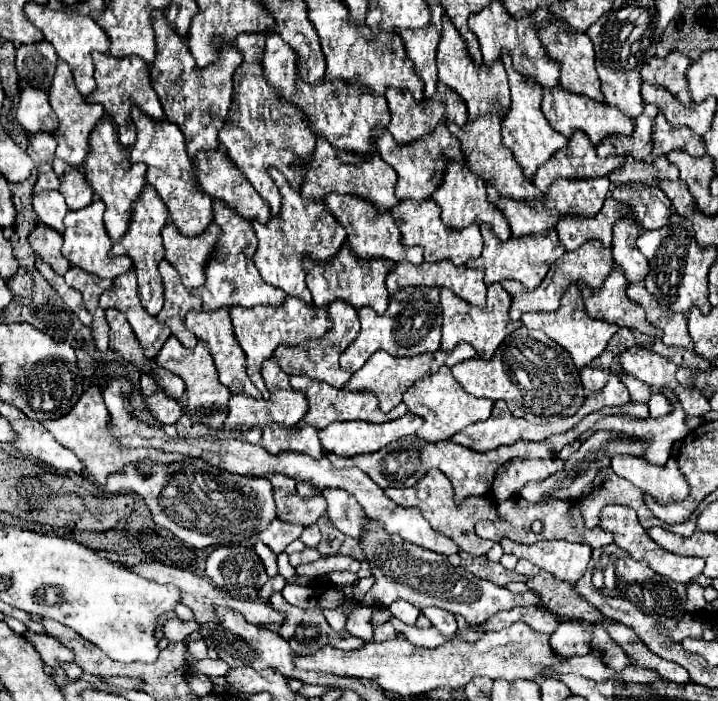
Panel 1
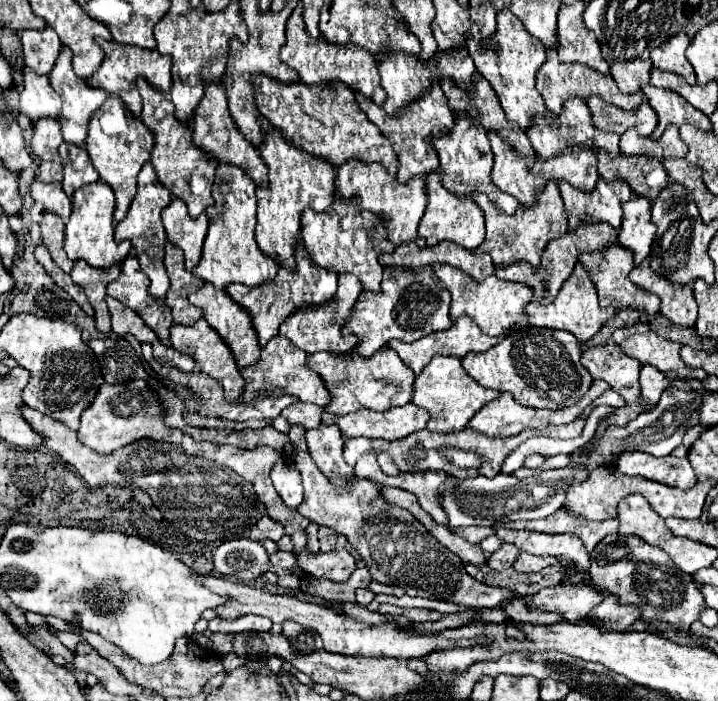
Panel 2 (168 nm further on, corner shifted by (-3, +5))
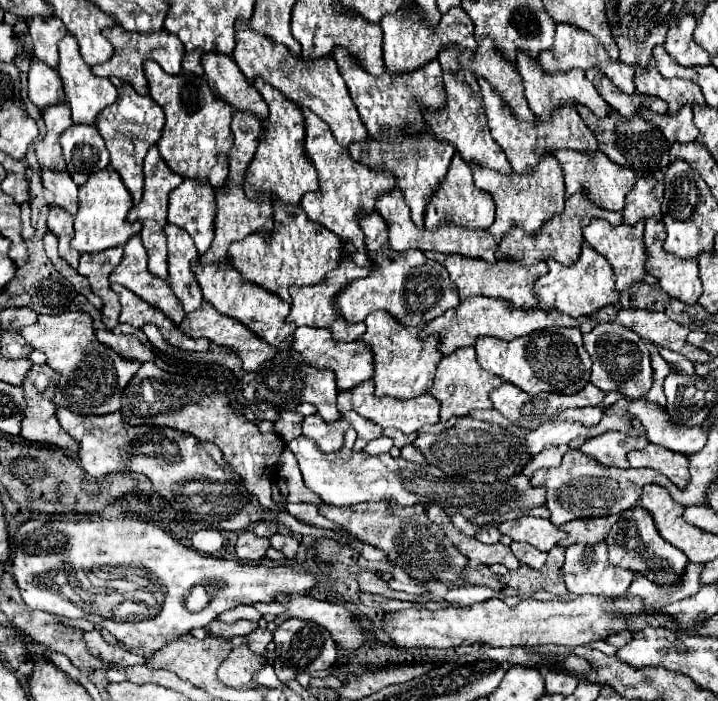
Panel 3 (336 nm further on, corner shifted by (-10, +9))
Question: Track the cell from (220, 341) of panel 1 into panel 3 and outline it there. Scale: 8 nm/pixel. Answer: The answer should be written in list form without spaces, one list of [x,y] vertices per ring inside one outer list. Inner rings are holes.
[[[228,260],[222,262],[222,266],[202,266],[200,262],[196,262],[194,274],[202,286],[204,300],[208,300],[218,312],[246,324],[250,330],[254,330],[254,334],[264,338],[268,344],[278,346],[282,340],[288,338],[288,334],[296,330],[294,324],[286,322],[290,304],[282,302],[282,298],[274,298],[274,294],[266,294],[262,286],[250,286],[248,282],[242,282],[242,274],[238,274],[238,270],[234,270],[234,266],[230,266]]]

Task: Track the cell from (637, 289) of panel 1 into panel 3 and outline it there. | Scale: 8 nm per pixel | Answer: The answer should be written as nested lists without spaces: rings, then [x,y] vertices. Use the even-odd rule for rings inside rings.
[[[646,218],[644,244],[648,250],[646,272],[658,278],[658,286],[670,294],[672,298],[684,304],[696,304],[702,294],[702,284],[698,278],[698,262],[696,258],[674,258],[674,254],[666,254],[664,244],[664,222],[656,218]]]

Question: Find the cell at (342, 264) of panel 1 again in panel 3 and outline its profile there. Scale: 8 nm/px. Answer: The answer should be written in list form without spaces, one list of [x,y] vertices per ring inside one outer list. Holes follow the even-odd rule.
[[[310,110],[304,112],[304,124],[306,124],[306,136],[304,136],[304,152],[306,158],[312,158],[312,164],[318,174],[318,184],[320,188],[316,192],[304,194],[302,198],[302,208],[306,210],[308,218],[322,224],[342,240],[350,240],[356,246],[356,252],[352,254],[354,262],[360,266],[372,268],[372,262],[366,254],[366,244],[364,244],[364,234],[358,226],[358,220],[366,216],[370,210],[374,210],[374,202],[380,194],[390,192],[394,188],[394,178],[388,170],[374,170],[368,168],[360,162],[356,162],[348,148],[340,146],[336,138],[330,134],[330,128],[326,122],[322,122],[318,116],[310,114]]]

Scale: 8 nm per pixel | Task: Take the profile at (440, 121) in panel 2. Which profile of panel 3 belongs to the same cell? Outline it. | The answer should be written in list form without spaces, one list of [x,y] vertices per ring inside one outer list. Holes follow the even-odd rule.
[[[334,50],[334,60],[342,78],[348,84],[350,96],[360,112],[362,122],[366,124],[368,134],[382,142],[390,142],[402,126],[406,126],[408,132],[418,132],[424,124],[424,108],[440,110],[446,106],[446,92],[442,88],[442,68],[436,60],[428,62],[428,66],[422,66],[422,70],[414,70],[414,74],[406,74],[406,78],[398,78],[398,82],[390,82],[390,78],[386,78],[386,70],[378,78],[366,74],[362,66],[354,66],[354,62],[346,58],[346,50]],[[382,124],[388,124],[392,128],[390,134],[382,134]]]

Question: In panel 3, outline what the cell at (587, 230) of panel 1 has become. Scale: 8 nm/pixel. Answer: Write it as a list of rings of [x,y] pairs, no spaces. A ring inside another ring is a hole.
[[[556,150],[554,156],[558,158],[564,178],[566,178],[566,196],[572,196],[576,192],[584,192],[596,206],[612,212],[622,212],[626,194],[634,186],[634,172],[630,168],[622,168],[616,162],[610,162],[606,154],[600,150],[586,154],[586,152],[574,152],[574,150]]]

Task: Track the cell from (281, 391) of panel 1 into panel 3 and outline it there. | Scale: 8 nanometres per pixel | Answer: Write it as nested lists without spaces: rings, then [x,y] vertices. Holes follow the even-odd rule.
[[[300,326],[294,332],[292,348],[302,354],[306,364],[312,364],[316,368],[330,368],[330,370],[334,370],[336,372],[338,390],[350,390],[350,388],[358,386],[360,382],[372,378],[372,374],[374,374],[374,358],[370,354],[370,348],[364,342],[352,342],[352,344],[336,342],[332,338],[330,330],[318,330],[318,328],[310,328],[310,326],[308,328]]]

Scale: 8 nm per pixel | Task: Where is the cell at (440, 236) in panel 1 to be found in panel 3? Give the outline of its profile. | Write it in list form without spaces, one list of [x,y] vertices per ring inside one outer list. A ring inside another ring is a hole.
[[[458,152],[454,154],[454,158],[448,166],[446,178],[438,184],[438,190],[426,204],[426,212],[424,212],[424,226],[428,230],[434,226],[440,226],[440,224],[446,224],[446,222],[452,222],[452,224],[464,226],[464,228],[488,228],[494,222],[494,200],[490,198],[490,194],[486,194],[484,190],[478,190],[474,186],[472,170]]]

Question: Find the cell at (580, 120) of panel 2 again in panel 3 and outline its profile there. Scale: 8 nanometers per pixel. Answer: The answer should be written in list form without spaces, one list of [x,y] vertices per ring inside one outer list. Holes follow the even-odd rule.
[[[518,54],[516,64],[518,64],[518,72],[524,80],[526,100],[530,104],[530,110],[536,114],[536,118],[548,120],[552,110],[556,110],[562,102],[568,102],[568,104],[580,102],[580,104],[588,106],[598,118],[604,118],[606,112],[610,112],[610,106],[596,94],[596,88],[586,80],[584,70],[568,70],[562,74],[546,74],[546,70],[542,70],[542,66],[538,66],[538,58],[530,58],[530,54]]]

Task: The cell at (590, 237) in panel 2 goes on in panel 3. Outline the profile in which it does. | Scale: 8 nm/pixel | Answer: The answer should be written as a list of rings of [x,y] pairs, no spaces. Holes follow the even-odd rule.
[[[578,192],[578,194],[572,194],[568,200],[566,200],[566,206],[564,206],[564,212],[562,214],[556,214],[550,222],[546,222],[546,226],[534,234],[534,238],[530,238],[528,234],[524,234],[526,230],[520,230],[520,228],[514,228],[510,230],[510,234],[506,234],[506,238],[502,238],[502,242],[498,242],[498,250],[496,250],[496,258],[516,258],[520,264],[524,266],[530,266],[532,262],[538,262],[538,260],[556,260],[564,266],[570,266],[576,262],[576,258],[580,256],[580,246],[582,246],[582,228],[592,220],[592,218],[604,218],[608,220],[612,226],[618,226],[622,224],[622,212],[608,212],[608,210],[602,210],[598,206],[594,206],[586,194]]]

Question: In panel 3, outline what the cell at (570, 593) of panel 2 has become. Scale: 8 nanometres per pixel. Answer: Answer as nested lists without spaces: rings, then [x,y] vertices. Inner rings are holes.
[[[598,542],[594,546],[586,546],[586,544],[574,544],[566,548],[566,562],[564,562],[564,570],[566,570],[566,588],[568,592],[574,594],[594,594],[594,596],[624,596],[628,586],[634,580],[634,572],[614,566],[608,560],[608,546],[606,542]]]

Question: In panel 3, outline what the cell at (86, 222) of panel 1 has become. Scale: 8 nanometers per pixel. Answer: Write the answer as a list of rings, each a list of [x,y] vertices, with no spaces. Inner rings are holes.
[[[108,166],[106,170],[100,170],[98,174],[92,174],[82,186],[80,186],[80,208],[74,220],[76,236],[72,240],[72,248],[78,252],[102,252],[112,246],[124,246],[130,236],[140,232],[140,222],[128,222],[126,216],[132,208],[132,196],[128,194],[120,174]]]

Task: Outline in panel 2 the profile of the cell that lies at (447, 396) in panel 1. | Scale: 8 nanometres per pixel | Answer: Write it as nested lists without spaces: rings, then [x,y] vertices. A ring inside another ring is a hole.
[[[435,356],[427,368],[415,378],[415,394],[413,404],[427,408],[431,418],[427,422],[427,430],[431,432],[455,432],[463,430],[469,420],[491,400],[495,400],[499,392],[483,388],[473,382],[473,378],[463,370],[461,360],[455,356]]]

